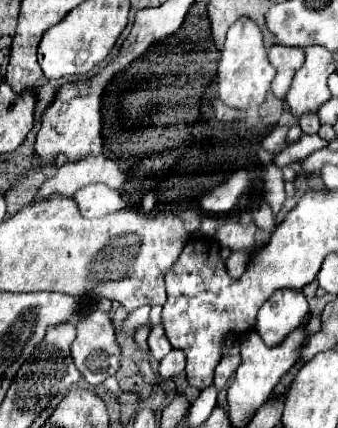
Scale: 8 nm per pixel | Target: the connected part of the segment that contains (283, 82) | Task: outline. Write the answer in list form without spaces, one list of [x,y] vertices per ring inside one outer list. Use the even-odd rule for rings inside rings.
[[[272,45],[268,49],[268,57],[270,57],[270,63],[278,69],[272,81],[272,93],[278,99],[284,99],[290,89],[294,73],[304,65],[304,51],[294,47],[284,47],[284,45]]]

